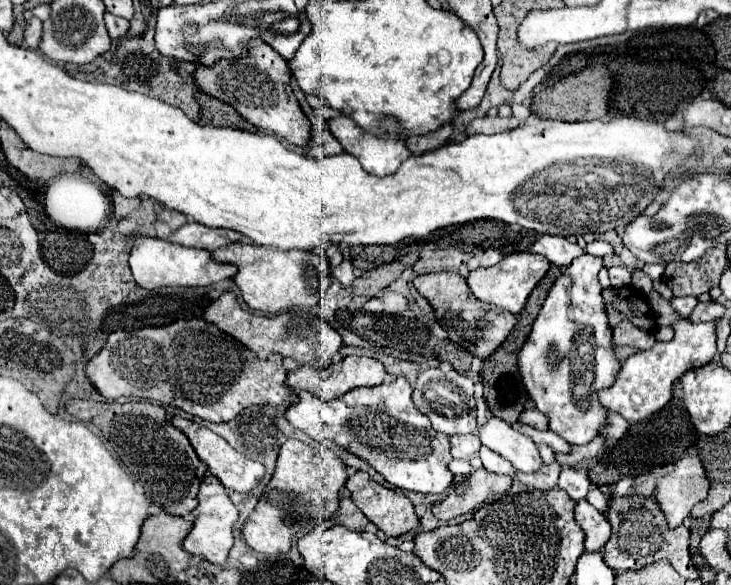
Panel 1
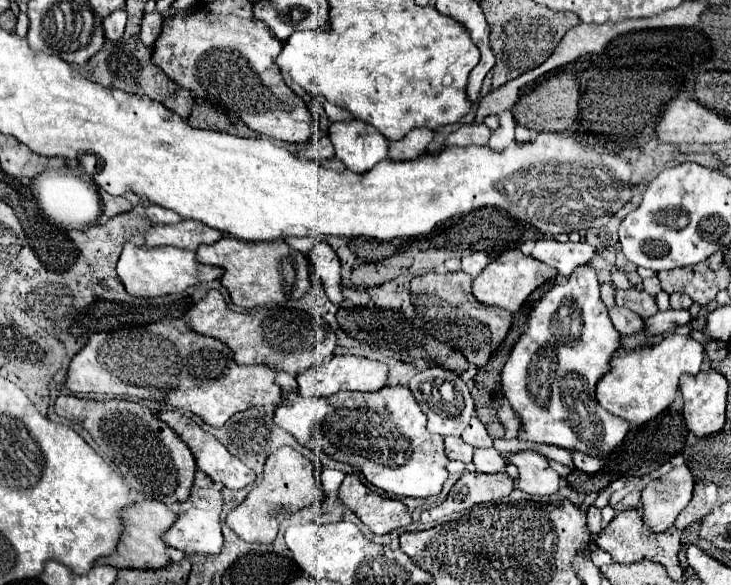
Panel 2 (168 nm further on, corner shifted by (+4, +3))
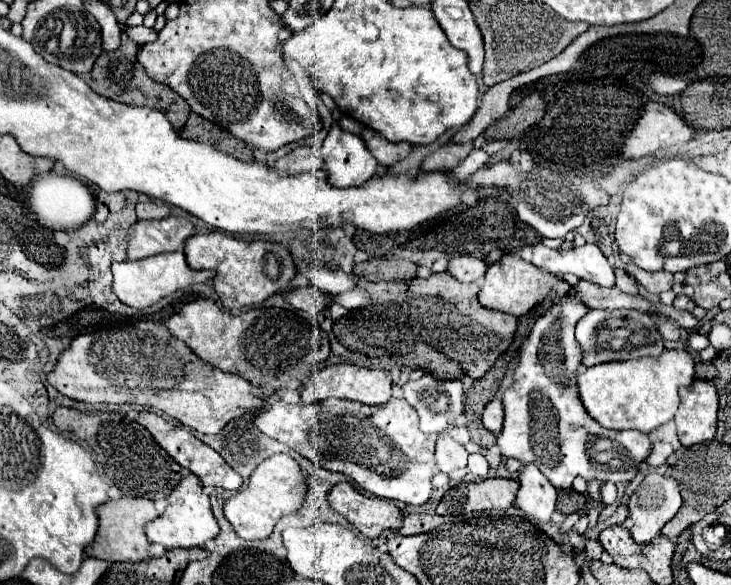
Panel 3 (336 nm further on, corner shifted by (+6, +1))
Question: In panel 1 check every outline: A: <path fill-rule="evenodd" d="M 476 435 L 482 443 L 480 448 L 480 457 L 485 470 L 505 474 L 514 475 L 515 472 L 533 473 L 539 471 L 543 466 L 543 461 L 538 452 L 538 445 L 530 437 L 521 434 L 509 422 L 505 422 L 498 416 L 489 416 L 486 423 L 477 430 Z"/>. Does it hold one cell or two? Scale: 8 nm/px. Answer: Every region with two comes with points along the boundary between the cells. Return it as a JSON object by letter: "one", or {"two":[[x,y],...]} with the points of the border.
{"A":{"two":[[483,446],[489,447],[506,459],[515,471]]}}

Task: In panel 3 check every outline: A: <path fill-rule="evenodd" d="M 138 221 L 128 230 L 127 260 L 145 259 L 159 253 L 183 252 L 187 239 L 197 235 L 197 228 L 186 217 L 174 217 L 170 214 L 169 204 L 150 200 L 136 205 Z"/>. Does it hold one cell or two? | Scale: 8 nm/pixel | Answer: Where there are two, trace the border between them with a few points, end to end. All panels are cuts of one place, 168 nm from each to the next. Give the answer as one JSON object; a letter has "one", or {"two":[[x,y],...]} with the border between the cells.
{"A":{"two":[[170,216],[159,219],[139,220]]}}

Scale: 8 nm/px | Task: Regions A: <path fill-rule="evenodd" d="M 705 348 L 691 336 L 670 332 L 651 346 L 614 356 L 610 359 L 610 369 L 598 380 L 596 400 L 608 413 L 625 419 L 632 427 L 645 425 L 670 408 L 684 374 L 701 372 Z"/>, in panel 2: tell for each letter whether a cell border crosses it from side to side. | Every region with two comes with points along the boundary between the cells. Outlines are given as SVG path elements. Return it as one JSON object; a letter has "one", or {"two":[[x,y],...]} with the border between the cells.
{"A":"one"}

